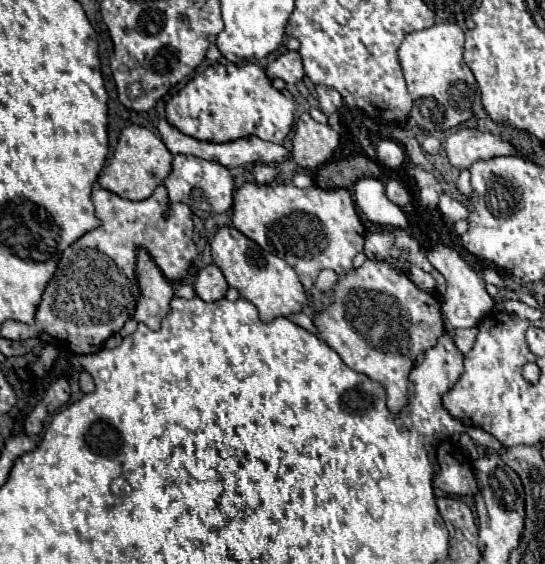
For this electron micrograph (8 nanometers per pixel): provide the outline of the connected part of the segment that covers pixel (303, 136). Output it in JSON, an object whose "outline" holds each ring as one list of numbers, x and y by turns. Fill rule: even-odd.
{"outline":[[300,114,296,122,296,134,292,140,292,160,298,166,316,170,325,165,338,148,338,134,328,126]]}

